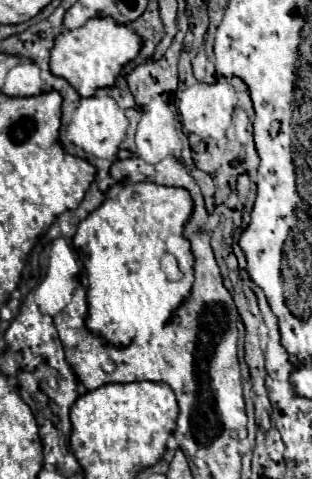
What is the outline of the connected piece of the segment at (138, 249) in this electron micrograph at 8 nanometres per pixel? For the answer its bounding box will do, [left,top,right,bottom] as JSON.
[74,182,194,346]

